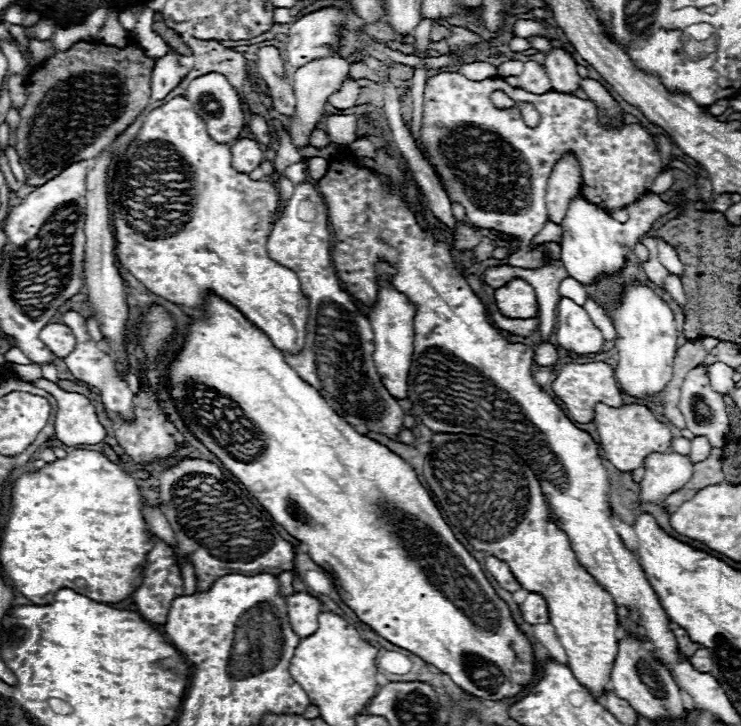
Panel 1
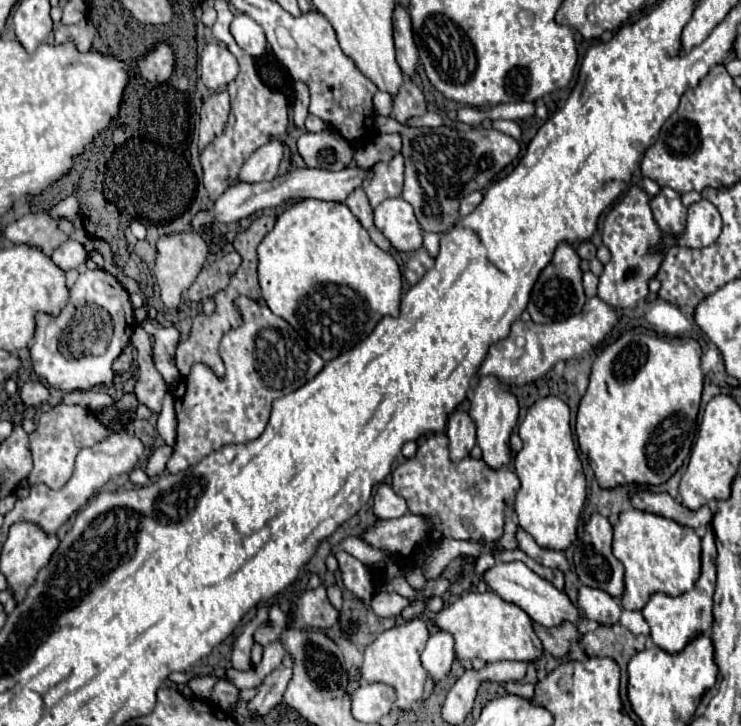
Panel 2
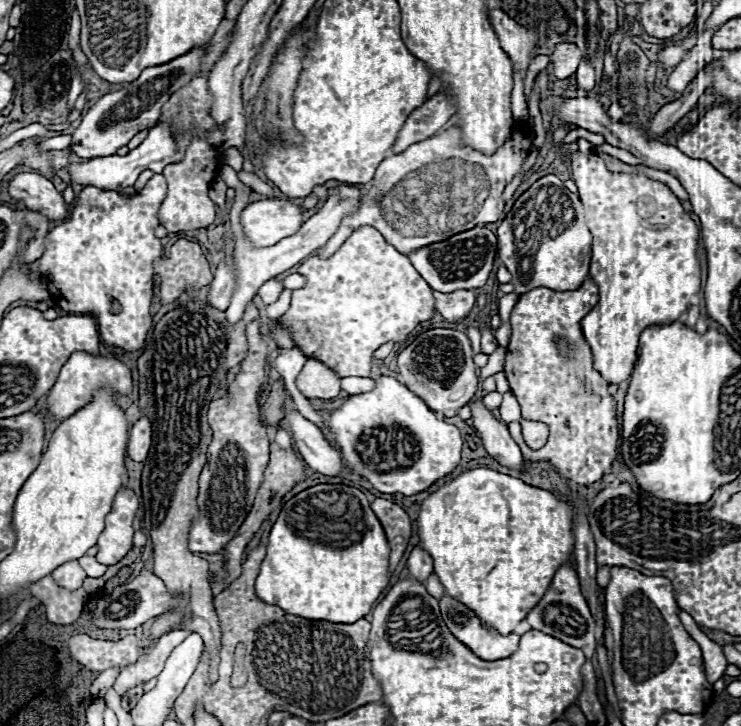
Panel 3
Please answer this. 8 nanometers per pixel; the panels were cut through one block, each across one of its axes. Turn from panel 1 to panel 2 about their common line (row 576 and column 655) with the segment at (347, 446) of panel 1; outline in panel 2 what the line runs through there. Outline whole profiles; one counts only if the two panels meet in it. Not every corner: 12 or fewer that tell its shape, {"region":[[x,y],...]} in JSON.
{"region":[[636,328],[576,438],[600,488],[658,486],[696,438],[700,344]]}

